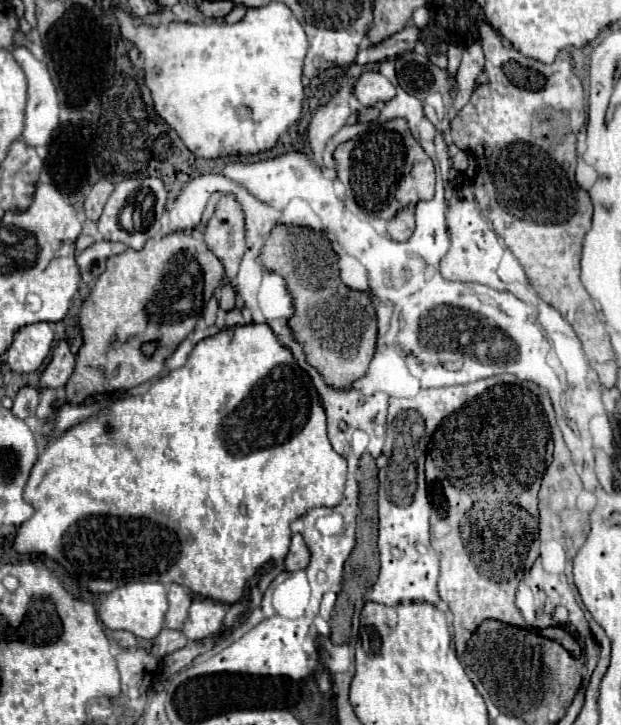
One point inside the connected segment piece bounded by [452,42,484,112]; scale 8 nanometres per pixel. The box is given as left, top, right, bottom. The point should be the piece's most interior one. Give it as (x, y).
(472, 64)

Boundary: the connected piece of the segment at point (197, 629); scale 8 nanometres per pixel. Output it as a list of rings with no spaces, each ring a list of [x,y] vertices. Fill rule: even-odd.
[[[204,598],[194,600],[188,610],[188,620],[184,622],[182,632],[188,640],[200,640],[210,634],[216,634],[222,628],[224,616],[226,616],[226,604]]]

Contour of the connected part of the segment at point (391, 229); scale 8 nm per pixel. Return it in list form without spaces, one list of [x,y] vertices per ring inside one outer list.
[[[402,208],[394,214],[394,218],[388,220],[388,234],[392,236],[392,240],[404,242],[406,238],[410,238],[414,230],[414,212],[408,208]]]

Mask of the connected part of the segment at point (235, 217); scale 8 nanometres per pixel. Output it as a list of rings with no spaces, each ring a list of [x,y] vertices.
[[[224,194],[216,206],[216,212],[206,224],[204,240],[210,250],[222,260],[228,280],[238,272],[240,260],[246,250],[244,210],[232,194]]]

